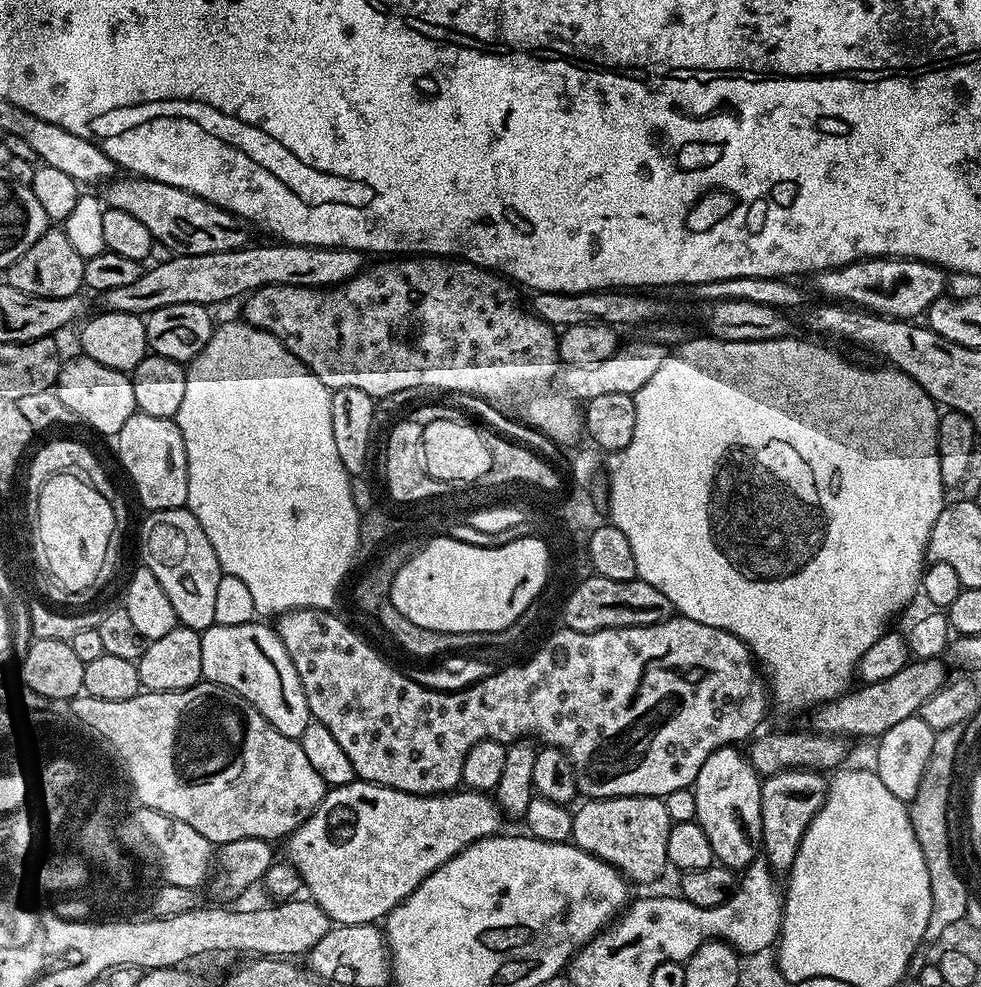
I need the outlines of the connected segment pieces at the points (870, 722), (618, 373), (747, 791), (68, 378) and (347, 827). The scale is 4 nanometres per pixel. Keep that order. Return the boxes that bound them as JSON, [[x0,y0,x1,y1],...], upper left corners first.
[[811,658,946,738],[558,338,670,402],[691,746,761,870],[55,354,137,438],[286,778,501,925]]

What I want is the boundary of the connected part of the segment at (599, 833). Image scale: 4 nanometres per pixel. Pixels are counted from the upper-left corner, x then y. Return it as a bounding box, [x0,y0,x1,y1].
[571,797,673,885]

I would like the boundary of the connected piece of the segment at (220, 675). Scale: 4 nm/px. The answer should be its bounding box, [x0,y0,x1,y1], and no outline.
[200,622,310,738]

